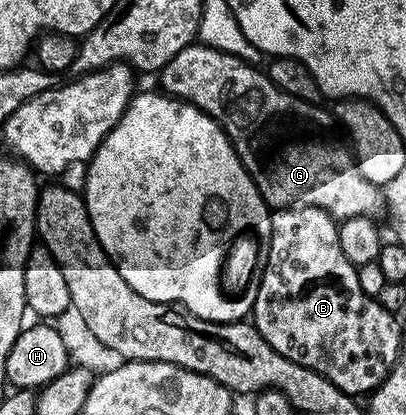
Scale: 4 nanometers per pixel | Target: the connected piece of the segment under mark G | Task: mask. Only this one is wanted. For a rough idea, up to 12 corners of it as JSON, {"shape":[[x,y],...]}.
{"shape":[[195,42],[165,95],[225,130],[271,209],[383,211],[335,117]]}

